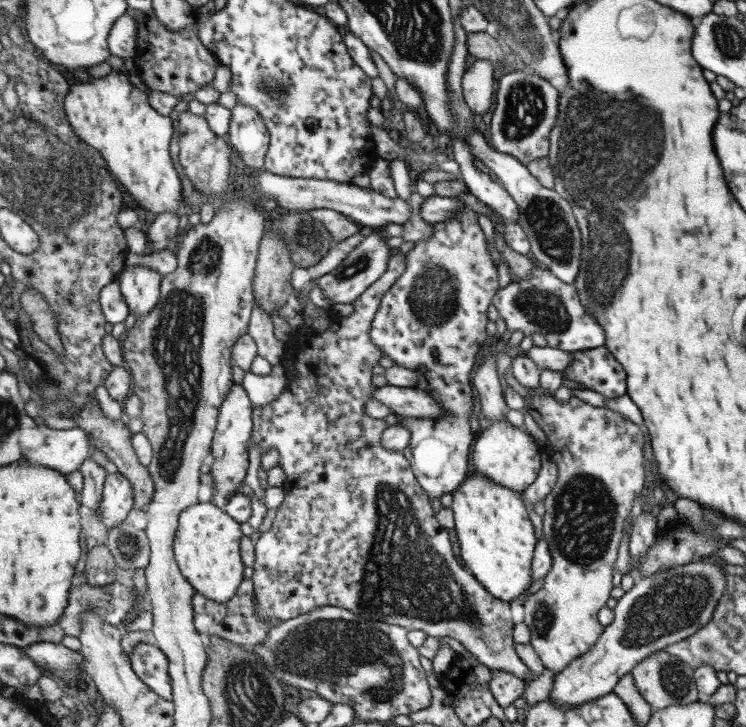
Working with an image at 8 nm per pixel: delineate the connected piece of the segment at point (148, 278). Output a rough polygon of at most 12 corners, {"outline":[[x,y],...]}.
{"outline":[[147,266],[127,268],[120,284],[129,312],[149,316],[165,276]]}

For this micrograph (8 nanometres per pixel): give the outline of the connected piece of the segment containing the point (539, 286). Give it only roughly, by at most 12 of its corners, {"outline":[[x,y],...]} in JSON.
{"outline":[[549,268],[497,290],[505,329],[573,353],[605,346],[577,285]]}

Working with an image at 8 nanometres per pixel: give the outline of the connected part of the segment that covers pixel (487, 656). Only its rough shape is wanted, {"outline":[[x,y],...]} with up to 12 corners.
{"outline":[[407,253],[287,341],[253,408],[286,497],[257,615],[337,606],[525,680],[511,604],[453,552],[372,341]]}

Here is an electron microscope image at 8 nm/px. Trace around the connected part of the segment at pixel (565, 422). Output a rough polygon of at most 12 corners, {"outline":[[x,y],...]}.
{"outline":[[529,388],[558,466],[524,623],[565,671],[605,632],[642,494],[630,416]]}

